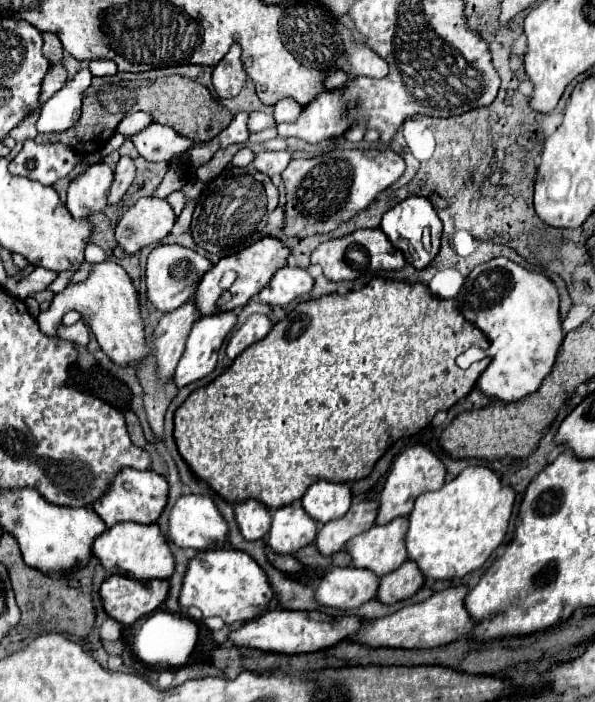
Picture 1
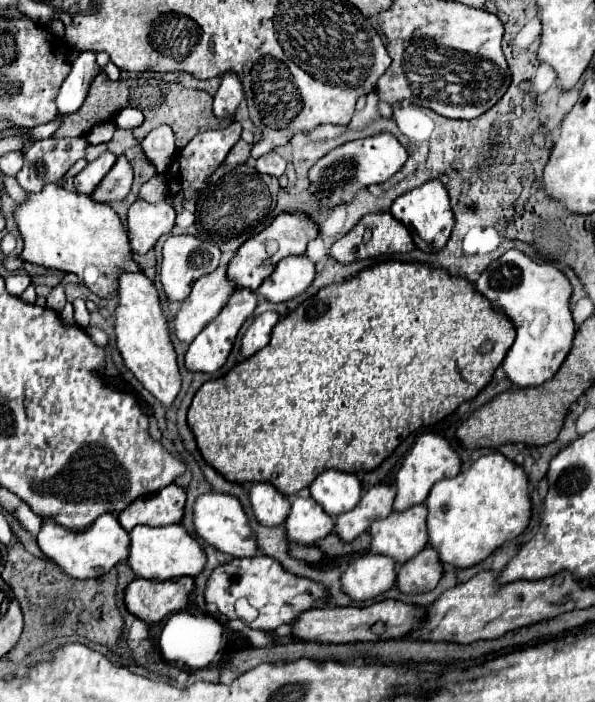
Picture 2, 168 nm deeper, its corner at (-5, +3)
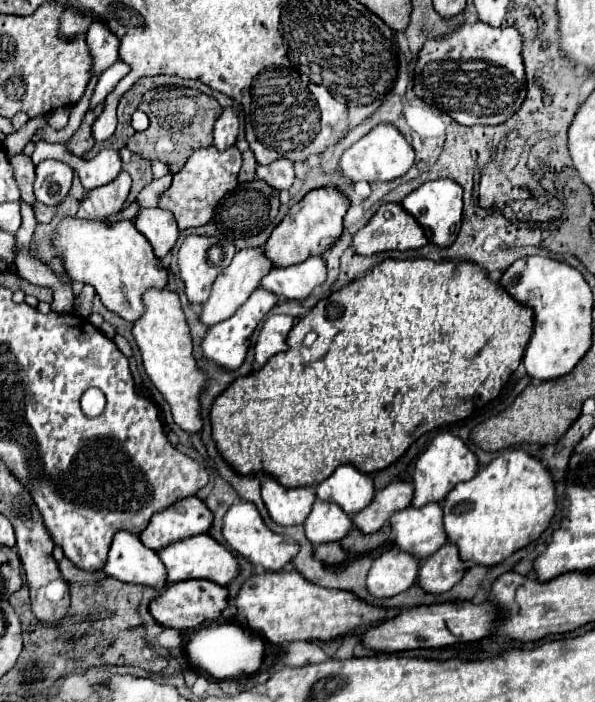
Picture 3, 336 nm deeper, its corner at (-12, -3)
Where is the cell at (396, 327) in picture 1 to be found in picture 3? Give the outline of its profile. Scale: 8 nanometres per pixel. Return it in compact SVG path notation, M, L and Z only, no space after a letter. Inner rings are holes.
M428 258L418 260L384 260L382 264L374 266L364 278L358 278L356 282L350 282L348 286L340 288L338 292L330 294L326 300L320 300L304 318L300 318L294 328L288 334L288 350L276 354L272 360L268 360L260 370L236 378L212 404L210 420L212 420L212 436L216 440L216 446L224 460L232 464L232 468L238 474L258 474L260 470L272 478L276 478L286 488L296 486L314 486L326 480L340 464L354 464L360 472L372 474L376 470L388 468L392 462L396 462L408 446L424 432L430 432L434 428L454 424L458 420L468 418L472 412L486 406L494 400L502 386L508 382L512 372L518 368L526 344L532 336L534 326L534 314L532 308L516 302L512 296L506 294L506 290L488 278L488 274L474 262L468 260L446 260L446 262L434 262ZM308 332L316 332L318 338L312 346L304 346L304 336Z

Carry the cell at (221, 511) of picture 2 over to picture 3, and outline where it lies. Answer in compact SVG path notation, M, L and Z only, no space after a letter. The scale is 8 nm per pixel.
M236 502L228 508L226 516L224 516L224 530L222 530L224 538L228 540L228 544L242 556L246 556L252 564L264 568L264 570L272 570L272 572L278 572L282 570L286 564L292 562L292 558L298 554L300 546L296 546L296 540L294 538L288 538L288 536L282 536L282 534L276 534L272 532L260 512L256 510L256 506L252 506L250 502Z

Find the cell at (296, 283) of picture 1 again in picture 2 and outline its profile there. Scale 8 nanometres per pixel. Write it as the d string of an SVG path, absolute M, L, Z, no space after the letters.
M287 256L283 258L273 276L269 276L257 292L269 302L289 302L301 296L315 278L315 264L305 256Z

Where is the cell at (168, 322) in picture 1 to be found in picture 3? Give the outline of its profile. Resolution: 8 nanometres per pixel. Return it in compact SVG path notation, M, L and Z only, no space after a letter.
M264 246L238 250L232 264L218 274L218 278L216 278L216 282L212 286L212 294L210 294L208 302L204 304L204 308L202 308L200 320L206 326L214 326L214 324L230 318L242 306L242 302L248 300L248 296L260 286L260 280L264 278L264 274L268 274L268 270L272 270L272 262L266 258Z

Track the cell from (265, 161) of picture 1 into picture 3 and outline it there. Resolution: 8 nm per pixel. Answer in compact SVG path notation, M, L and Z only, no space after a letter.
M282 158L282 160L276 160L268 166L258 166L256 178L268 182L276 190L290 188L294 182L294 164L286 158Z

